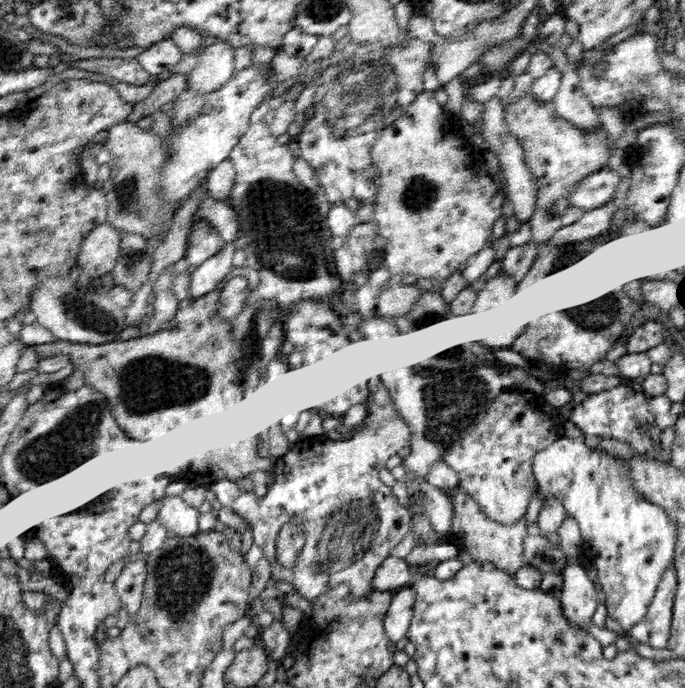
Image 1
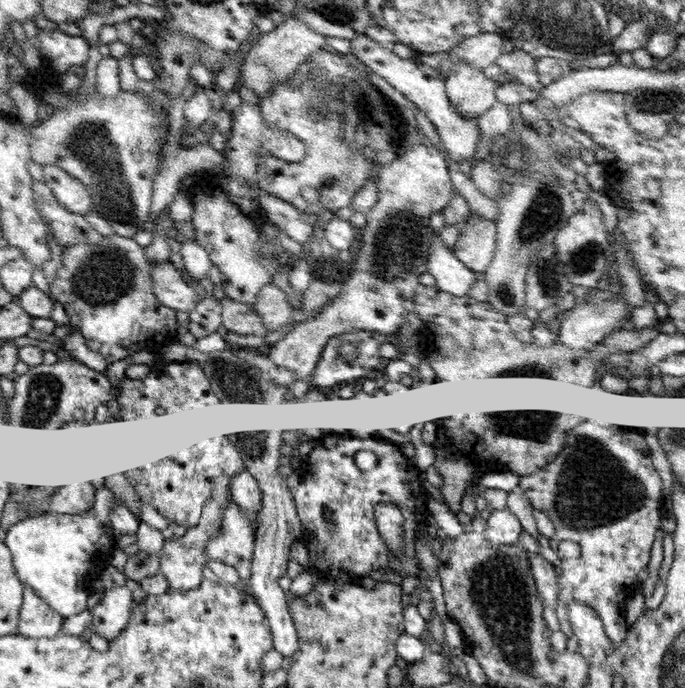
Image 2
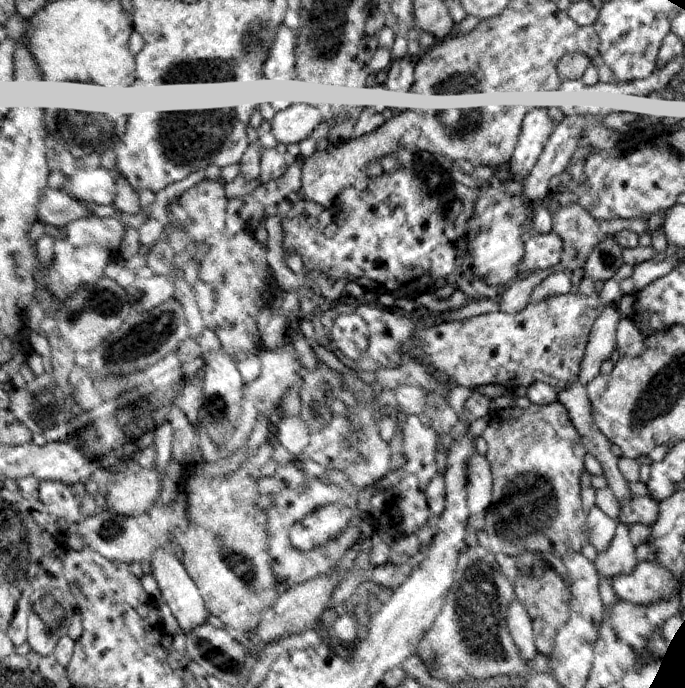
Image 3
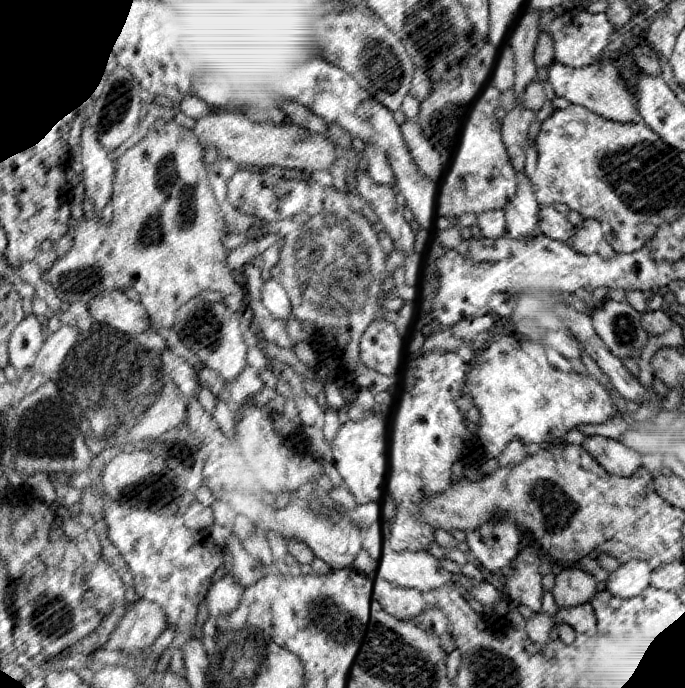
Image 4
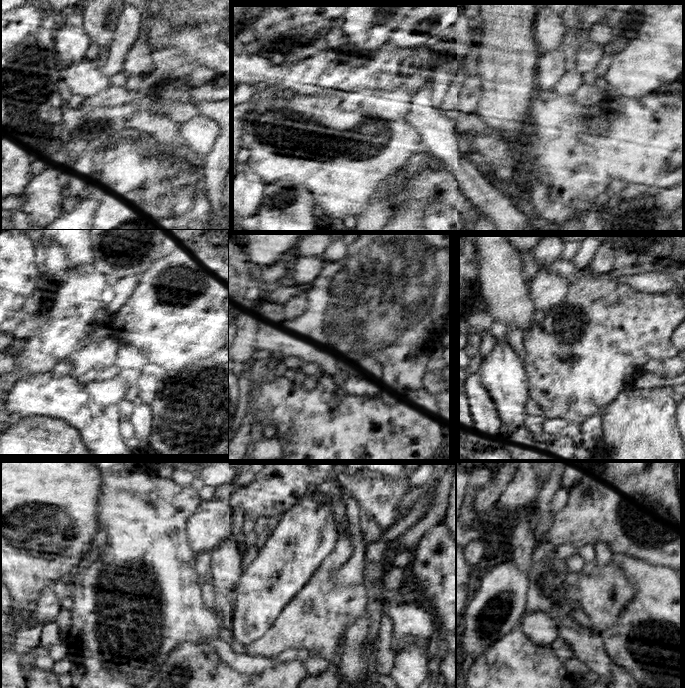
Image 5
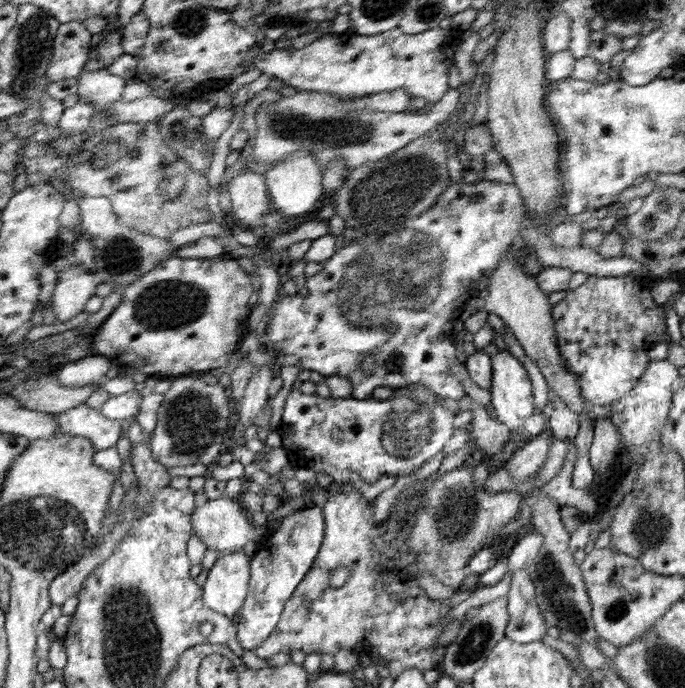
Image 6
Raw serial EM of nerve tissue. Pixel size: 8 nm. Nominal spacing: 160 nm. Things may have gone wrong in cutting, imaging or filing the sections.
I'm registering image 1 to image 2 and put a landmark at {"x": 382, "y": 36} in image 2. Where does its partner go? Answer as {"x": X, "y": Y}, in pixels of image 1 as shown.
{"x": 297, "y": 34}

